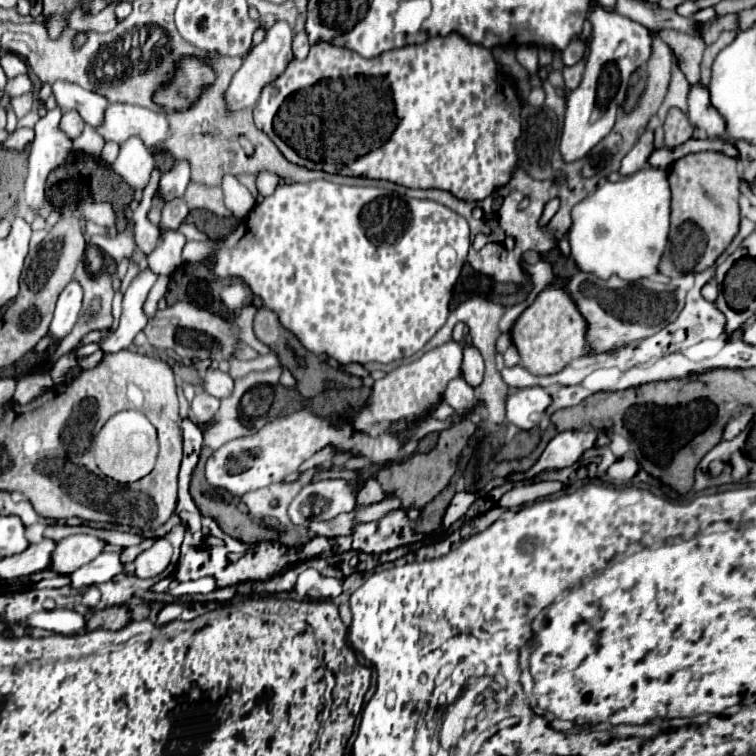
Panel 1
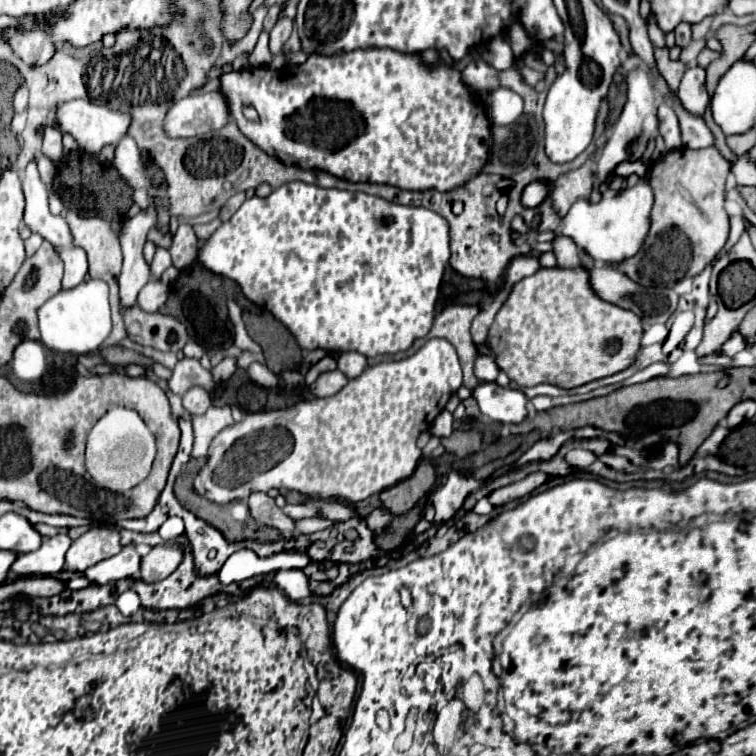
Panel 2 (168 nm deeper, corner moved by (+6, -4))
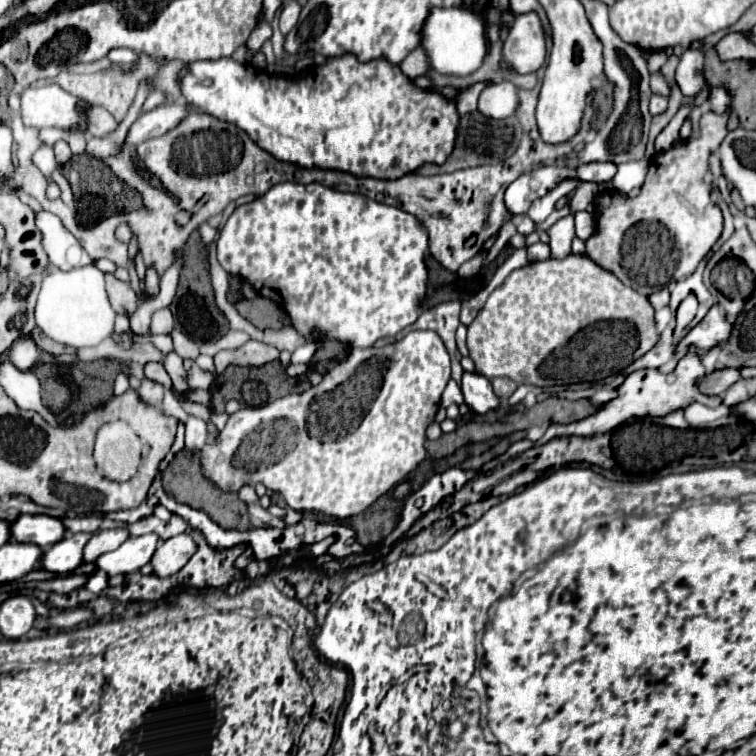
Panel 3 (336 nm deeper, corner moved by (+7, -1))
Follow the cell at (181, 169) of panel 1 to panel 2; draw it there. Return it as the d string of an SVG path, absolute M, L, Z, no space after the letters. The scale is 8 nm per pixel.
M157 206L141 210L137 216L127 218L121 230L121 248L123 248L123 270L119 274L119 306L121 314L127 308L137 304L137 294L151 280L149 264L143 258L143 244L147 232L157 224Z

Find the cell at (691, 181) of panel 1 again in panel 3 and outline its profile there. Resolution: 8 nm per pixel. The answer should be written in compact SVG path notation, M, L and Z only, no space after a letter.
M704 111L700 121L720 121L720 127L706 125L704 133L700 127L696 139L676 143L672 149L656 153L638 197L628 197L618 191L610 195L610 191L606 191L594 199L596 231L586 241L586 255L594 263L642 295L652 295L656 289L668 285L680 261L686 261L682 277L688 277L698 267L722 233L722 213L712 201L712 189L704 181L704 175L712 151L716 151L728 131L730 113L732 111L718 115Z

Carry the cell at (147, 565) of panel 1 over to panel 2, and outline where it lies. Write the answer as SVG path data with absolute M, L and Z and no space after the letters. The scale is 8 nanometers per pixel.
M161 544L151 548L147 556L141 558L141 580L159 582L167 578L181 562L183 550L177 544Z

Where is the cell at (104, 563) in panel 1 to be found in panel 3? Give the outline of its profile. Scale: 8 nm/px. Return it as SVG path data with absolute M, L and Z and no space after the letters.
M156 533L130 537L116 551L110 551L110 553L104 553L102 557L98 557L96 565L98 565L98 569L106 571L108 577L134 573L140 567L144 567L146 563L150 563L158 541L160 541L160 537Z

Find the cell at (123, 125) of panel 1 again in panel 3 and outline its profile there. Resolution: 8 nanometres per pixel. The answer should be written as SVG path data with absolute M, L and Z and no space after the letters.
M54 83L44 87L24 87L18 97L22 123L26 127L70 129L88 121L88 117L74 111L78 99Z

